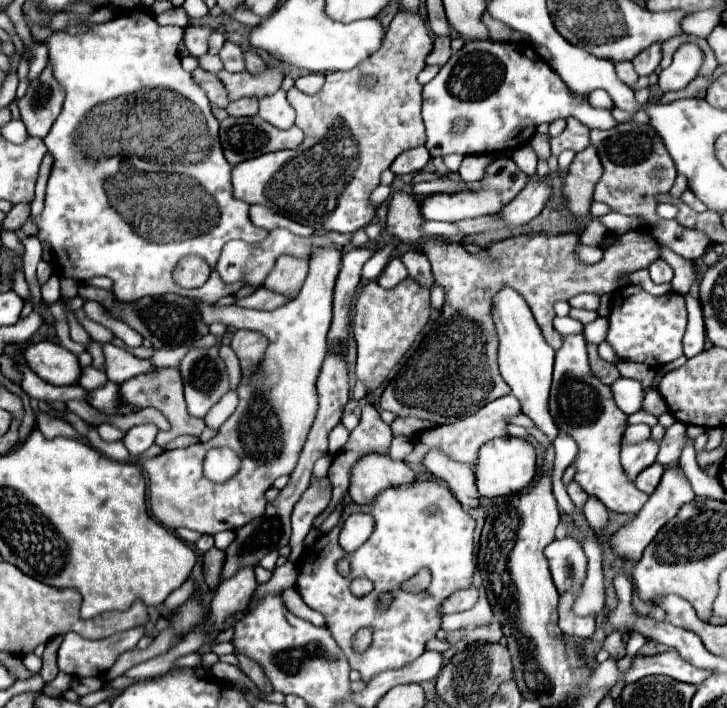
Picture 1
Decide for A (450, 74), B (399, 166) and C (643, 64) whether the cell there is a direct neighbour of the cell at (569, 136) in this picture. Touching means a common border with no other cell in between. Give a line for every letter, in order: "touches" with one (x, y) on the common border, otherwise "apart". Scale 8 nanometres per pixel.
A: touches (580, 121)
B: apart
C: apart

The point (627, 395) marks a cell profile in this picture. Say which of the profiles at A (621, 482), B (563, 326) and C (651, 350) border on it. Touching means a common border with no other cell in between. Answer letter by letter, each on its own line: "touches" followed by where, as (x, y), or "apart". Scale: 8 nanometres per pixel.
A: touches (615, 401)
B: apart
C: apart

